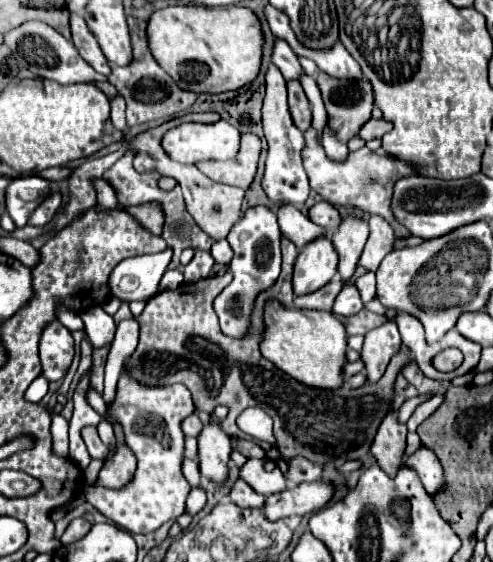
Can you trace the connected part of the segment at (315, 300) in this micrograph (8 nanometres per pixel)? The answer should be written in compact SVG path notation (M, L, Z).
M338 276L332 278L326 288L318 288L316 292L310 292L308 296L296 296L294 298L294 306L296 308L314 308L314 310L330 310L332 302L336 298L336 294L340 292L340 288L344 286L344 280L340 280Z

